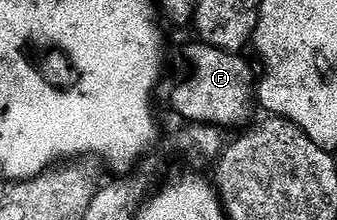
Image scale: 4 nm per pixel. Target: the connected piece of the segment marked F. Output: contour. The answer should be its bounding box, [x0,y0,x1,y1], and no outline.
[169,41,255,128]

